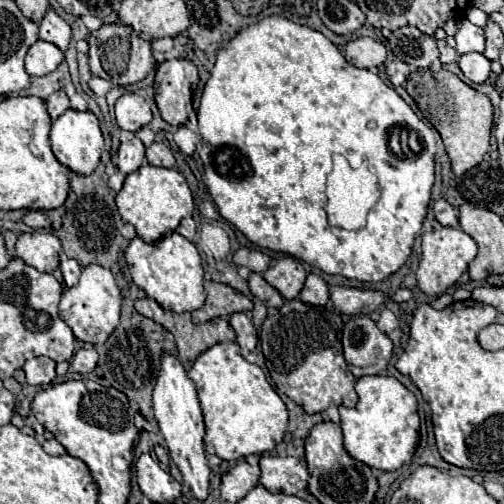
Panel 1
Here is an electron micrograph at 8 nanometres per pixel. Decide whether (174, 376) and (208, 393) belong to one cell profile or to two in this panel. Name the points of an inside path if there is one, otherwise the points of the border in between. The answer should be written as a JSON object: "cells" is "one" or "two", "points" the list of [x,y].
{"cells":"two","points":[[188,373],[189,378],[193,381],[193,384],[197,389],[197,396],[204,416],[206,434],[203,442],[206,454]]}

